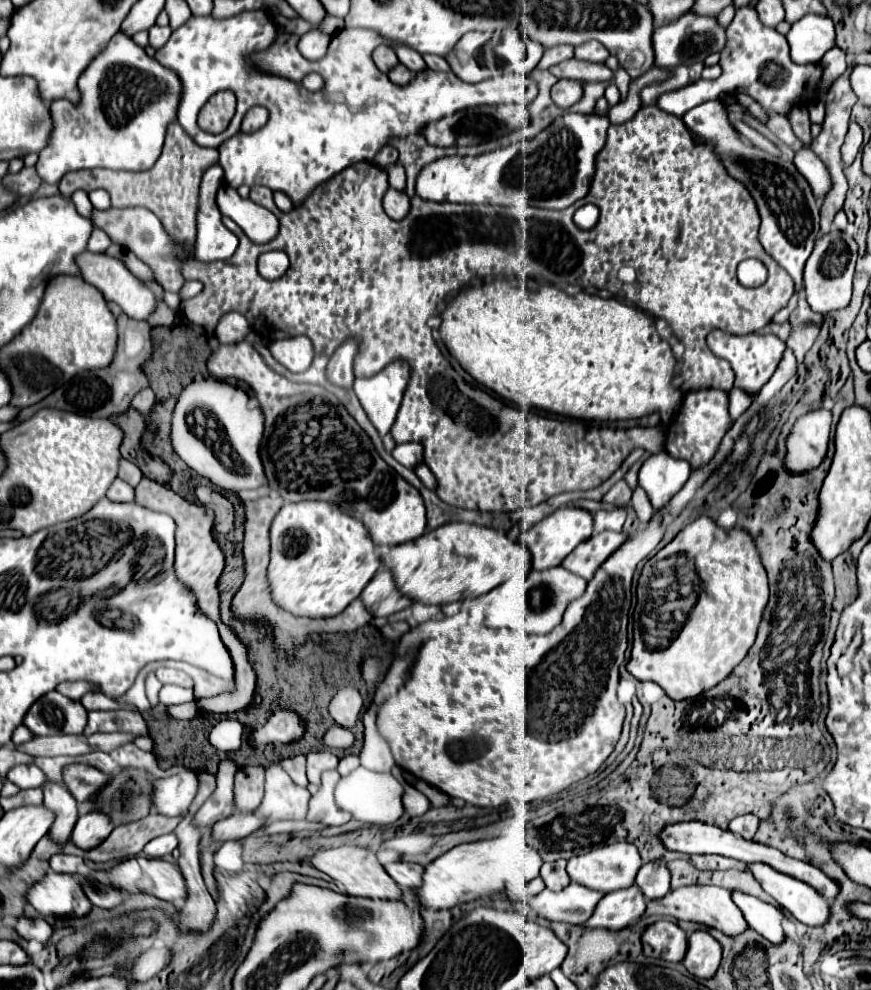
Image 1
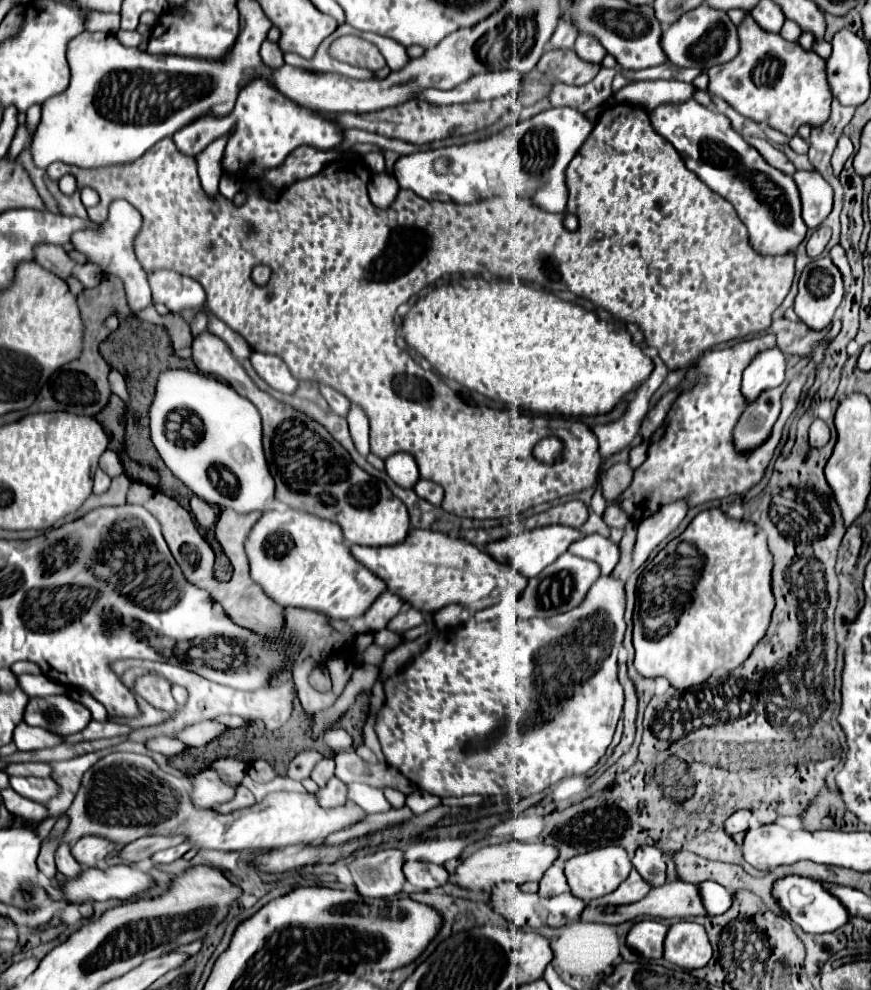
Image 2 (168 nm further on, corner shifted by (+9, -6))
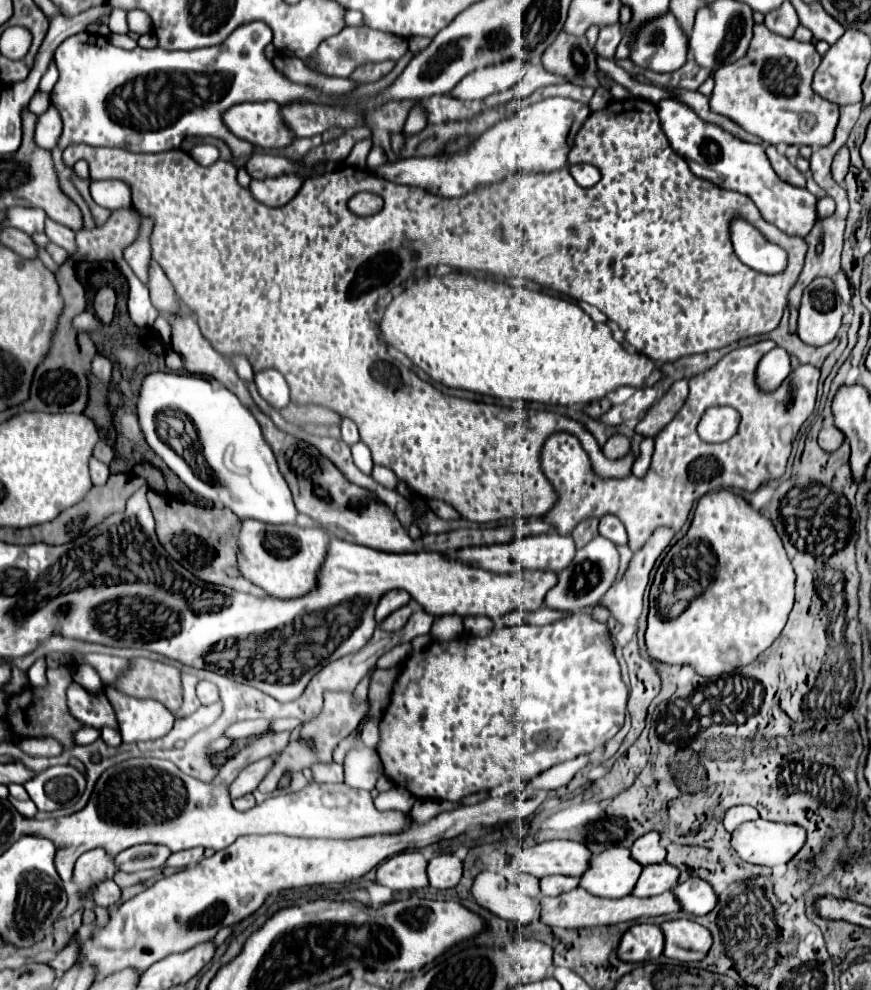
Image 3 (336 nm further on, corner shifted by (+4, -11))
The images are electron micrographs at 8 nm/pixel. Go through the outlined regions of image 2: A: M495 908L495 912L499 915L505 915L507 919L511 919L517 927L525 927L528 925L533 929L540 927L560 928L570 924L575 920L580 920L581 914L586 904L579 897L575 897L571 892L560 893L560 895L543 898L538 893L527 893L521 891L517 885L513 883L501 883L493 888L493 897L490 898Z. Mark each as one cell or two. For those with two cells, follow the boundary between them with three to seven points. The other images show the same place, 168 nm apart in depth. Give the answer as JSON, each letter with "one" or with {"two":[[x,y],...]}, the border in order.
{"A":"one"}

